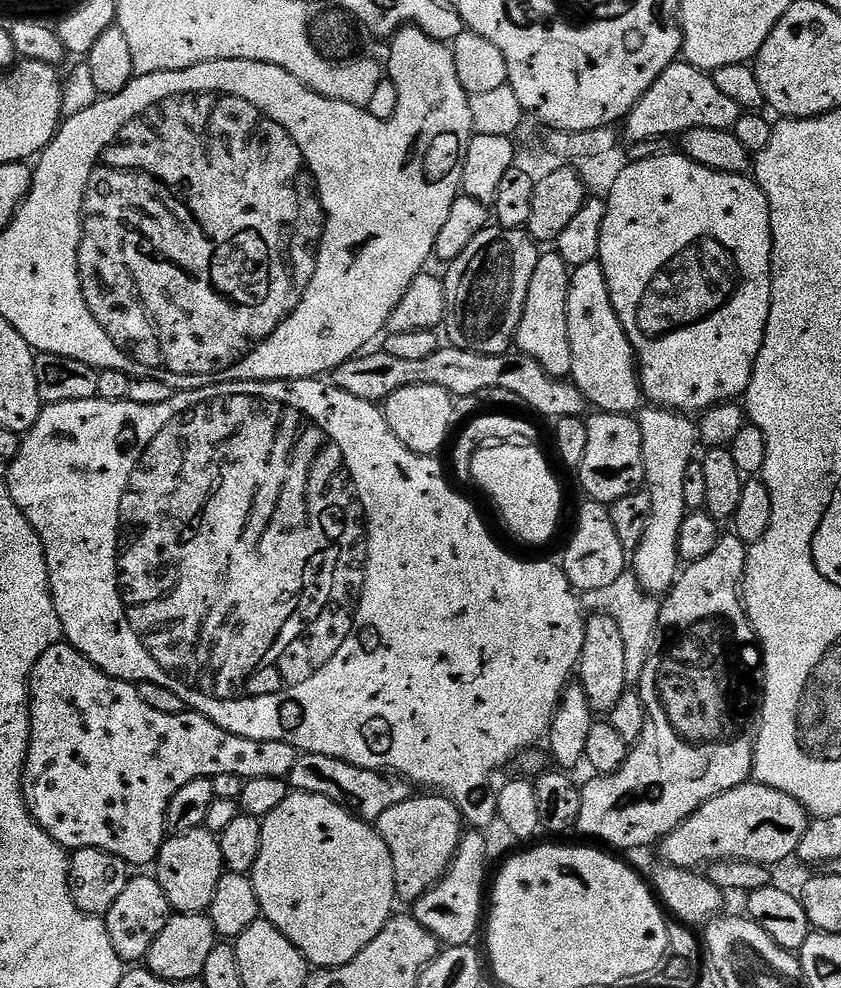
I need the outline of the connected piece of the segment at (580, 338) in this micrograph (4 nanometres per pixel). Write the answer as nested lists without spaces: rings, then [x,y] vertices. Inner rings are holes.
[[[599,259],[571,269],[566,322],[572,355],[571,383],[593,409],[614,414],[632,414],[641,407],[642,389],[636,351],[610,302],[606,274]],[[641,400],[641,401],[640,401]],[[593,404],[593,405],[592,405]]]

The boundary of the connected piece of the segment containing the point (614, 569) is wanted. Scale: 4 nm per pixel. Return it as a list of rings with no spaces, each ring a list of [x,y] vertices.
[[[585,499],[583,503],[576,516],[576,529],[564,548],[564,560],[562,559],[566,578],[580,594],[600,592],[626,571],[626,553],[622,542],[618,542],[609,505],[589,499]]]

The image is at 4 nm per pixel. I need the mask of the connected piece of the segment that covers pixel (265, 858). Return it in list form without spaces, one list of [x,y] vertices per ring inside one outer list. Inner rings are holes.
[[[289,791],[286,802],[282,802],[282,806],[277,806],[269,816],[263,817],[262,851],[258,854],[258,862],[254,862],[250,875],[254,894],[258,894],[261,917],[278,926],[278,930],[282,930],[282,934],[286,934],[286,938],[294,942],[296,949],[303,954],[313,969],[342,966],[350,962],[350,958],[358,958],[358,954],[362,954],[362,950],[366,950],[366,946],[370,946],[370,942],[374,942],[374,938],[378,938],[380,931],[387,926],[394,915],[392,907],[398,904],[394,882],[394,862],[390,858],[390,850],[384,839],[369,821],[352,815],[347,808],[342,807],[341,804],[335,804],[330,798],[322,798],[322,794]]]

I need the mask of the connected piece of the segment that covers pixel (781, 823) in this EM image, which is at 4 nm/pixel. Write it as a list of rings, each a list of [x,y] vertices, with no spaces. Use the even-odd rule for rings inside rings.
[[[740,784],[710,798],[710,802],[706,802],[690,818],[682,821],[669,836],[664,837],[662,860],[663,863],[673,864],[675,868],[693,870],[717,860],[749,860],[755,864],[773,866],[796,856],[798,842],[802,842],[802,834],[806,834],[809,823],[810,813],[790,794],[782,794],[782,790],[774,790],[765,784]]]

